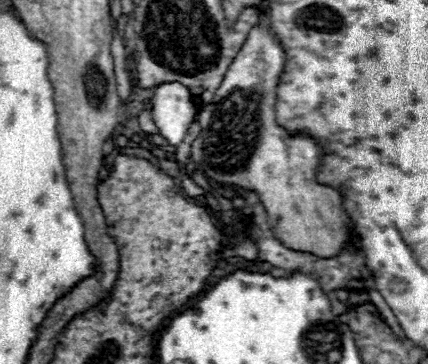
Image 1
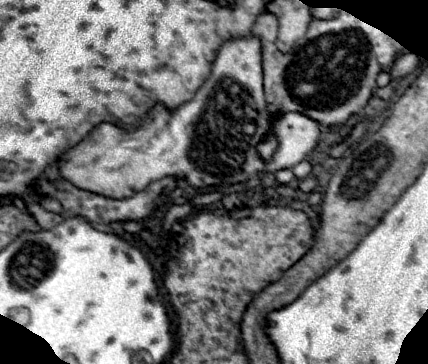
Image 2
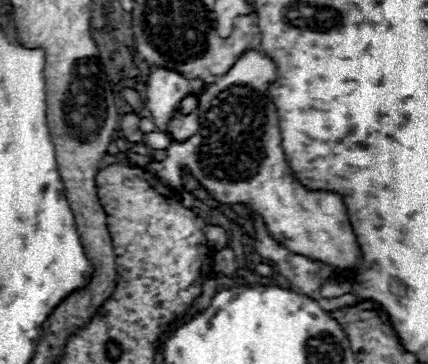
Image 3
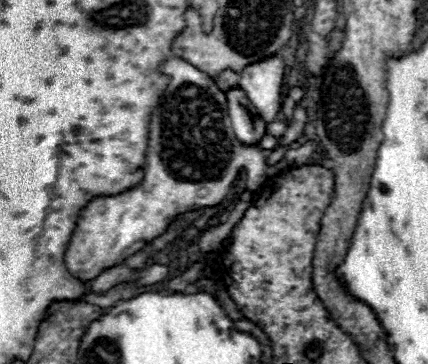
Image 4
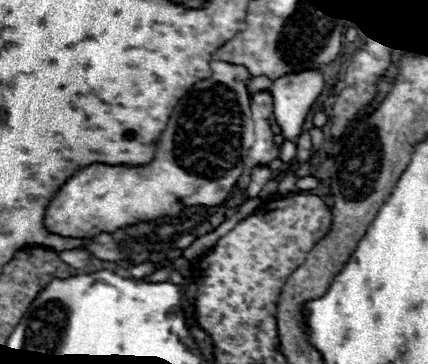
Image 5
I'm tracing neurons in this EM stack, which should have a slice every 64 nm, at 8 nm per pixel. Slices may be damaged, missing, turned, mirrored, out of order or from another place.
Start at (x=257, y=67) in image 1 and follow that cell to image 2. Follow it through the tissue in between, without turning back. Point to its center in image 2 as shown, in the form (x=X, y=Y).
(x=211, y=140)

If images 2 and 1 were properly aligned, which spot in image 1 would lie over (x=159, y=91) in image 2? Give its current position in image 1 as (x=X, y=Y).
(x=308, y=135)

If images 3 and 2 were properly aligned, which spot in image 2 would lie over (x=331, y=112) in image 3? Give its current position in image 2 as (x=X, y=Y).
(x=152, y=59)

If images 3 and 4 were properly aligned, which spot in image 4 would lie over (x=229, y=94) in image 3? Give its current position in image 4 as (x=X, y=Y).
(x=198, y=94)

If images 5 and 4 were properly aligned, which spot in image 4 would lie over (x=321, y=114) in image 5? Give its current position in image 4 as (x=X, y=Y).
(x=294, y=84)

